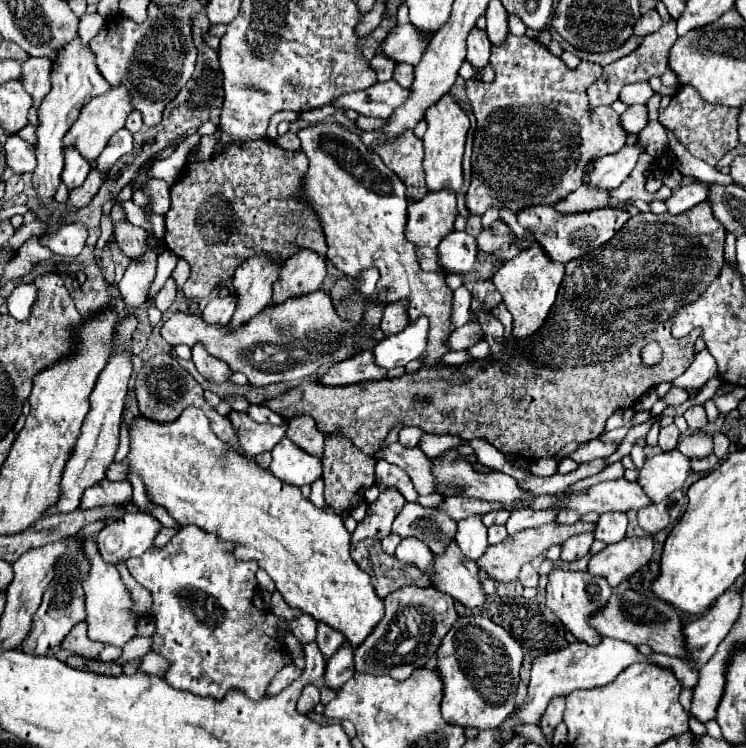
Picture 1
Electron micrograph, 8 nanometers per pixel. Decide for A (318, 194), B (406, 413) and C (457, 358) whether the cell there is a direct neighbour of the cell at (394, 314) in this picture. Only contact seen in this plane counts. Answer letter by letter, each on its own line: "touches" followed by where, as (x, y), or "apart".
A: touches (408, 313)
B: apart
C: apart

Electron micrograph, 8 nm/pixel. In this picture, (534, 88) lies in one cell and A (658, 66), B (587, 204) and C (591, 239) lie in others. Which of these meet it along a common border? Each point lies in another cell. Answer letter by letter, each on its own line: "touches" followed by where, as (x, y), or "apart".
A: touches (587, 96)
B: touches (569, 194)
C: touches (534, 206)

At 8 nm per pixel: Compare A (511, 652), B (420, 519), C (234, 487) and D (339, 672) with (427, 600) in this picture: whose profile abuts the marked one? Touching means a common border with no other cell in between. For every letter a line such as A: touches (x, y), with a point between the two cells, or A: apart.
A: touches (446, 633)
B: apart
C: touches (375, 624)
D: touches (353, 659)

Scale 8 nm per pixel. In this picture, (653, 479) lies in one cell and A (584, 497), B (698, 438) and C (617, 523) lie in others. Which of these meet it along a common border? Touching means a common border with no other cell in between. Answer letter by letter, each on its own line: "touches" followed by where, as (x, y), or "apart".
A: touches (643, 491)
B: touches (683, 453)
C: apart

